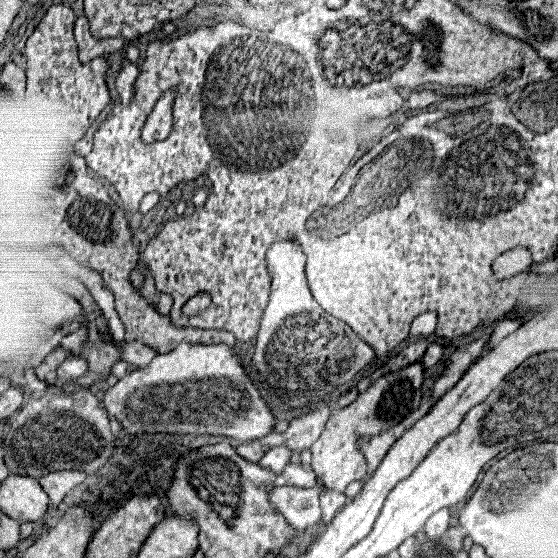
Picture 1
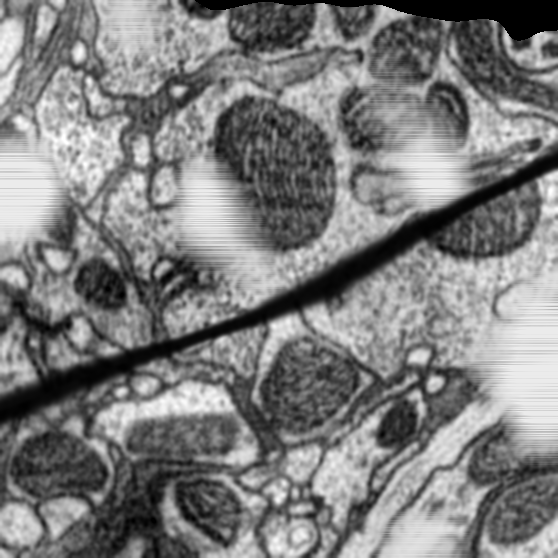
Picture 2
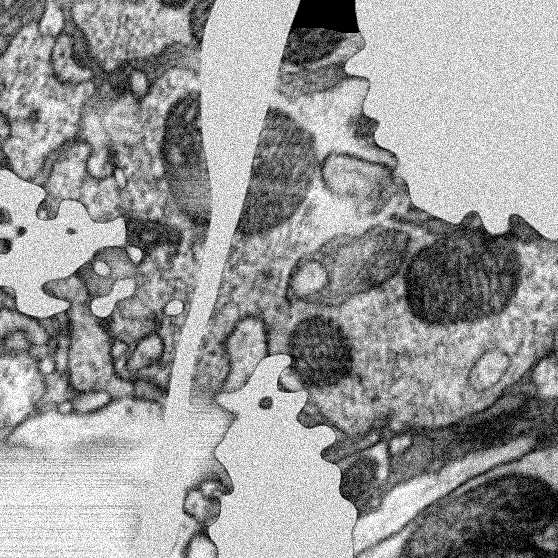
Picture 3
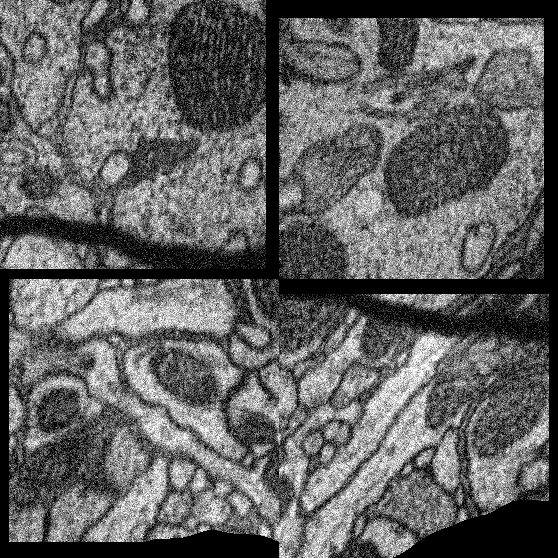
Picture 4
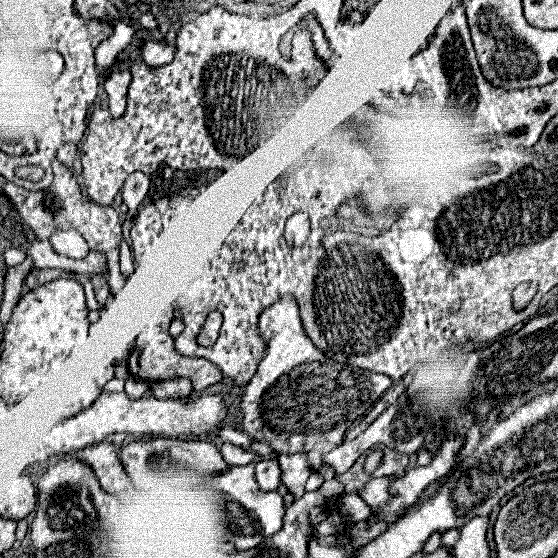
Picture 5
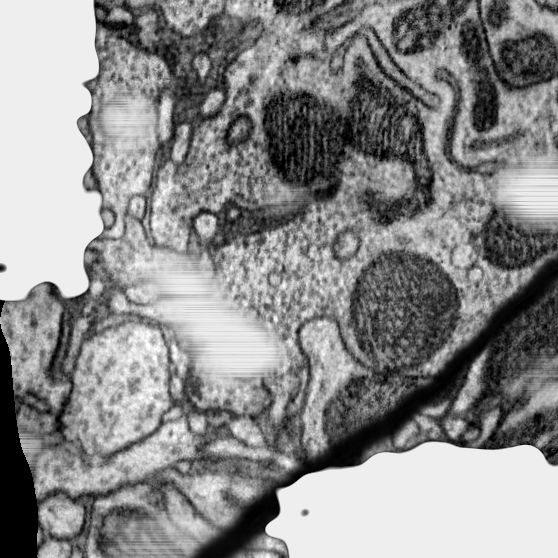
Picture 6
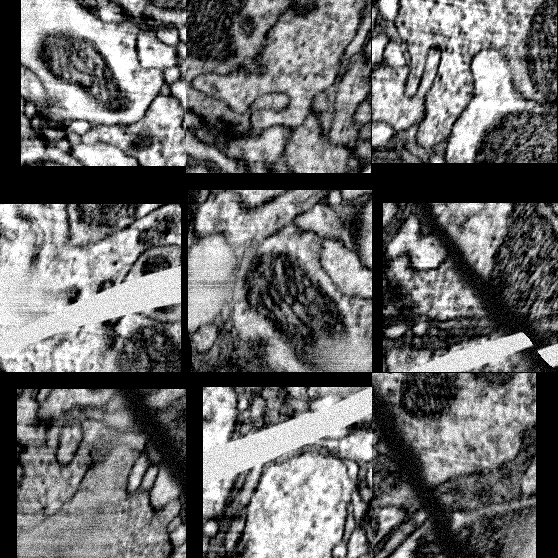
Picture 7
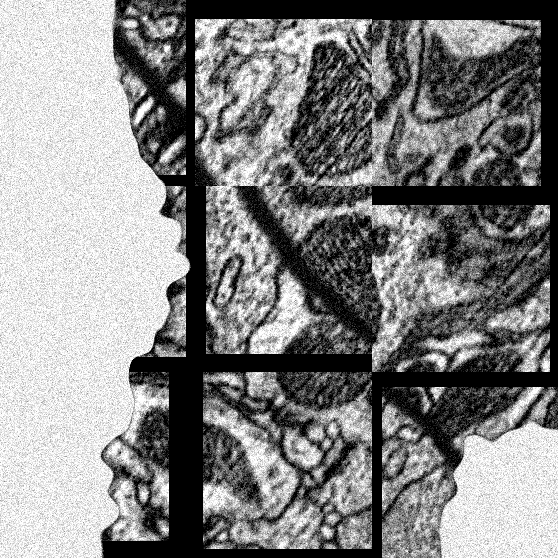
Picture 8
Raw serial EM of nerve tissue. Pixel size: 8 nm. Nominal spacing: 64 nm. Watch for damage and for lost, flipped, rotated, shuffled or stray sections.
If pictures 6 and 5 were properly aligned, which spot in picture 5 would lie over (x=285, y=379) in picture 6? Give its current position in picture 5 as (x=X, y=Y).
(x=234, y=357)

